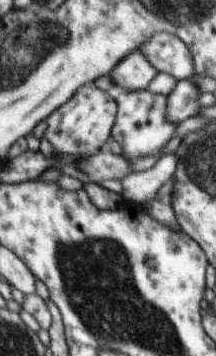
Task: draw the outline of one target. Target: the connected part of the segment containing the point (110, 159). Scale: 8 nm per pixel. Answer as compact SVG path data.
M100 151L92 156L79 157L75 166L88 176L91 183L101 183L103 180L121 180L132 174L131 163L121 155Z

